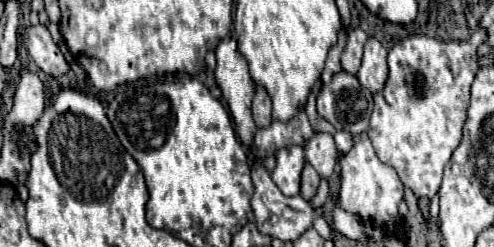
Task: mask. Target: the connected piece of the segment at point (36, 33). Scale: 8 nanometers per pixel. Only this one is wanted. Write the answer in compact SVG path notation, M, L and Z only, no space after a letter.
M33 25L27 29L27 51L31 59L37 63L37 67L51 77L61 77L71 71L69 63L65 61L63 53L51 39L51 33L43 25Z

